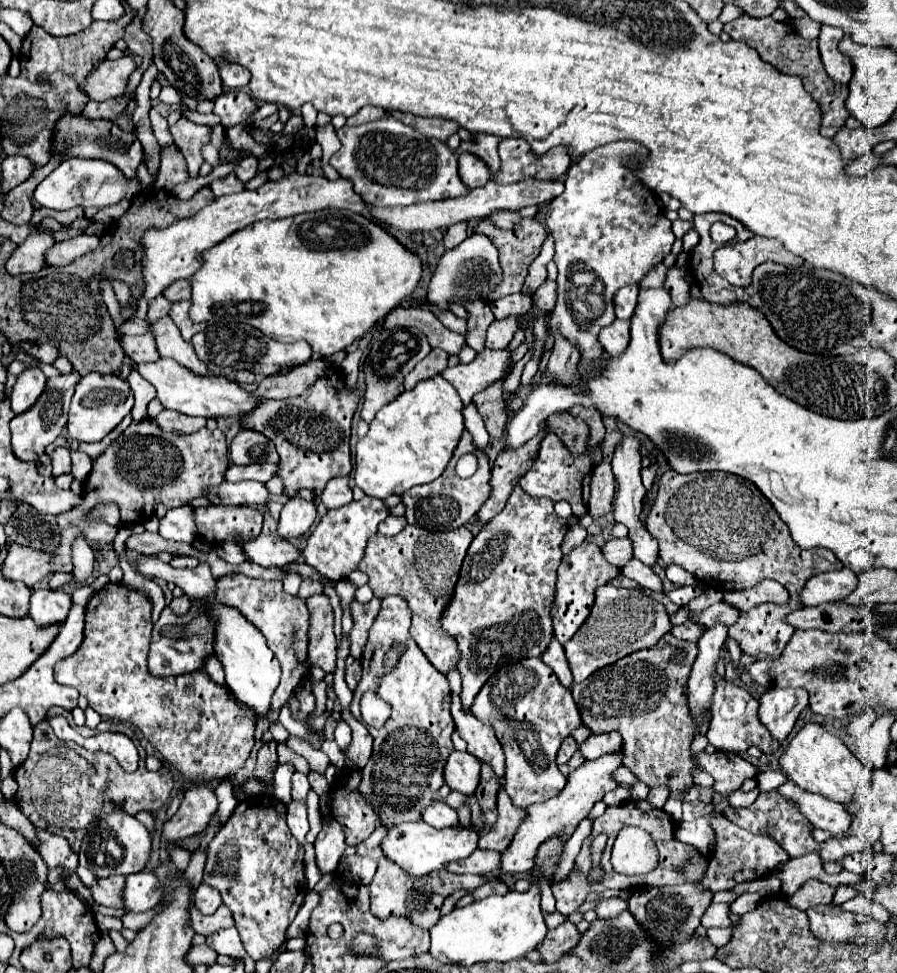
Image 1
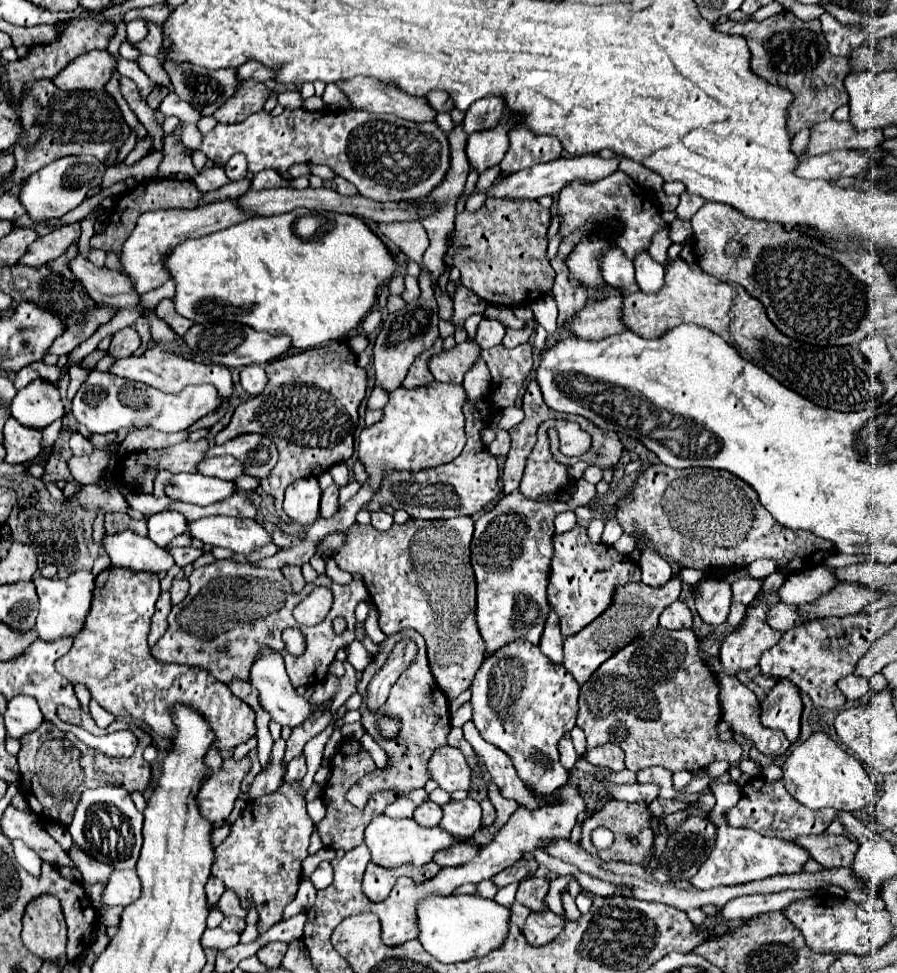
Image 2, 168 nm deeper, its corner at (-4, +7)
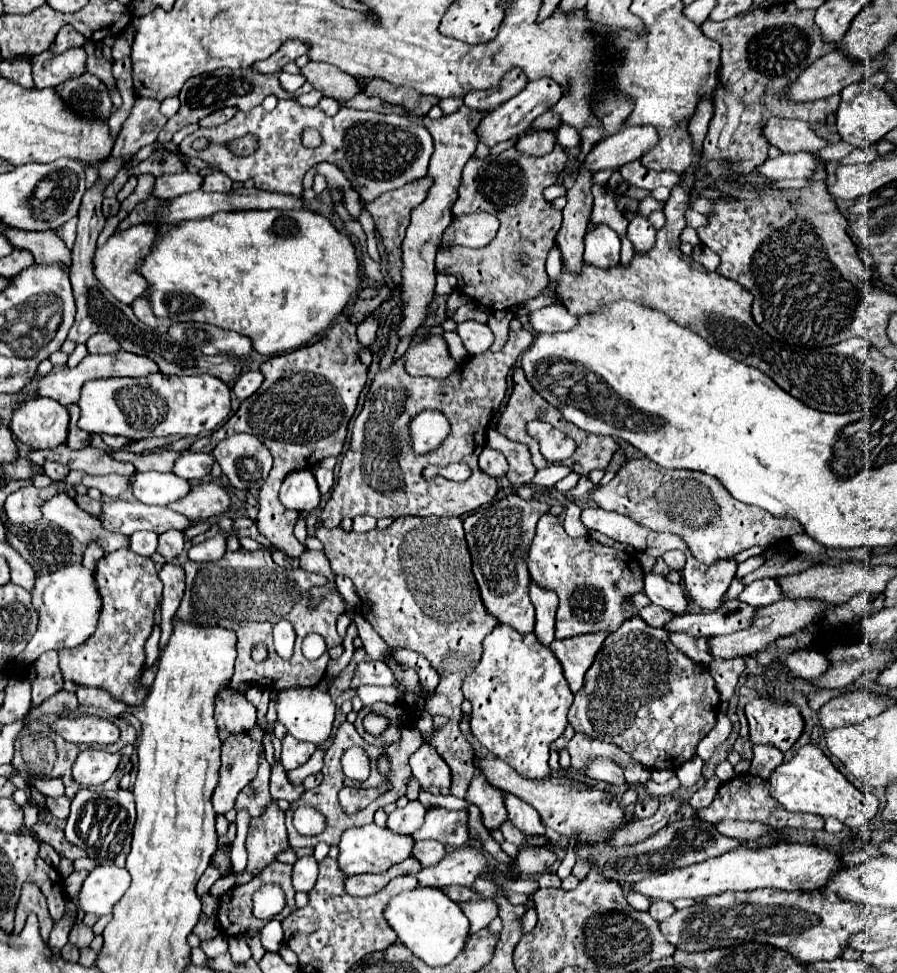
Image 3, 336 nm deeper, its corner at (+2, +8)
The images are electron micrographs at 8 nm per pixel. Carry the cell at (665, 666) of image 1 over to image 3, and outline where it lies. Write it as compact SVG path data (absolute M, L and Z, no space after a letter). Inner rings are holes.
M640 617L624 621L614 633L610 633L604 639L592 667L586 671L584 687L574 695L574 703L568 711L568 723L574 727L574 731L622 747L632 755L632 759L648 769L676 771L684 761L696 755L696 745L714 727L720 695L708 669L690 661L682 651L678 651L668 641L668 635L670 633L660 627L648 627Z

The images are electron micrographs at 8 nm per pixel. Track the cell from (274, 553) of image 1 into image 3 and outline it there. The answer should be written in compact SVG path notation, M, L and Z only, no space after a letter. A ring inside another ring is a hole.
M104 499L98 519L106 531L126 537L134 531L164 533L168 529L184 531L188 527L188 519L176 515L176 511L170 511L168 507L152 507L140 501L122 499Z

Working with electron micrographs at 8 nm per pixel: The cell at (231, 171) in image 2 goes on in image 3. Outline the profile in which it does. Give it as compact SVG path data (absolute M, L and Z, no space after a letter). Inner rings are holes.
M212 171L204 177L204 183L200 187L202 191L216 191L216 193L228 193L232 189L232 181L222 171Z

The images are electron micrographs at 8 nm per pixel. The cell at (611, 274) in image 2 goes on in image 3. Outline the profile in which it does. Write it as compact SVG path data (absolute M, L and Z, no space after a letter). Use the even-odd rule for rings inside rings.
M600 223L594 229L588 229L584 235L584 259L592 265L610 269L620 263L620 239L616 231Z

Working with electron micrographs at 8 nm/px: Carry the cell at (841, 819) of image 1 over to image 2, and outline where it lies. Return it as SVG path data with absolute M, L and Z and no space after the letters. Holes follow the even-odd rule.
M838 810L838 816L836 816L840 822L842 822L842 826L844 826L844 832L848 834L848 836L852 836L852 838L856 838L858 842L862 842L862 840L866 840L866 826L862 824L862 820L858 820L852 812L846 812L846 810Z

